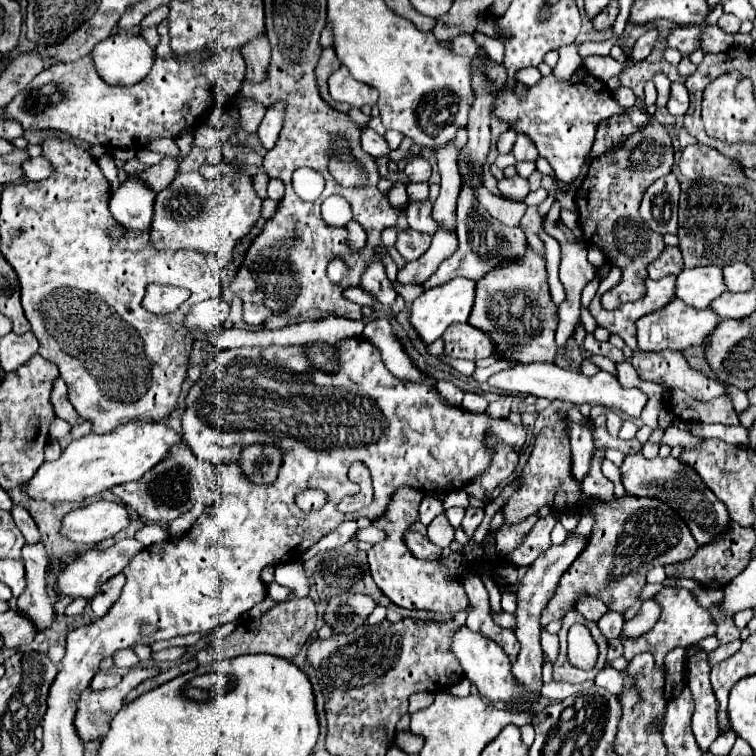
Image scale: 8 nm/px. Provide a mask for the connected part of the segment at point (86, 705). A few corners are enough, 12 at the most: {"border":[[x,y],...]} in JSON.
{"border":[[130,670],[116,688],[80,694],[74,716],[82,742],[102,740],[126,694],[156,670]]}

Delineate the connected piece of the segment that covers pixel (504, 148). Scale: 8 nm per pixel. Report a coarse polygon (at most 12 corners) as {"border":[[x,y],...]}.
{"border":[[510,128],[498,138],[498,152],[508,154],[516,142]]}

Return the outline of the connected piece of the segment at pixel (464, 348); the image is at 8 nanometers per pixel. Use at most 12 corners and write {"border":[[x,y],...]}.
{"border":[[470,324],[442,334],[444,354],[480,360],[494,354],[490,338]]}

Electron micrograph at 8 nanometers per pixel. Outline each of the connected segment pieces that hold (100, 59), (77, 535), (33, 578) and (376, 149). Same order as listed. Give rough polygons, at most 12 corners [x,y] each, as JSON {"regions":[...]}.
{"regions":[[[114,34],[90,56],[104,82],[132,86],[156,52],[142,36]],[[98,500],[68,512],[60,532],[98,544],[124,530],[124,504]],[[22,548],[26,590],[18,610],[32,618],[38,632],[54,622],[46,590],[46,550]],[[362,128],[362,150],[370,156],[390,152],[384,136],[372,128]]]}

